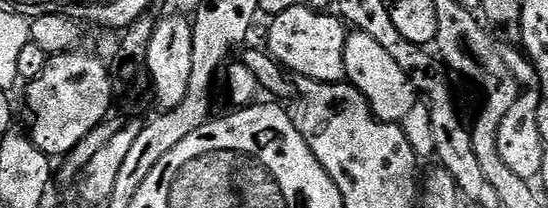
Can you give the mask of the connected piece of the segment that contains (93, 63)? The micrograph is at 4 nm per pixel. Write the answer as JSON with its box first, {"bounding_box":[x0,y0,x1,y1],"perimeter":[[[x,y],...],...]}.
{"bounding_box":[28,48,114,156],"perimeter":[[[73,48],[47,59],[44,71],[28,86],[28,110],[32,113],[30,139],[43,154],[67,156],[100,122],[109,117],[114,99],[109,67],[92,54]]]}

